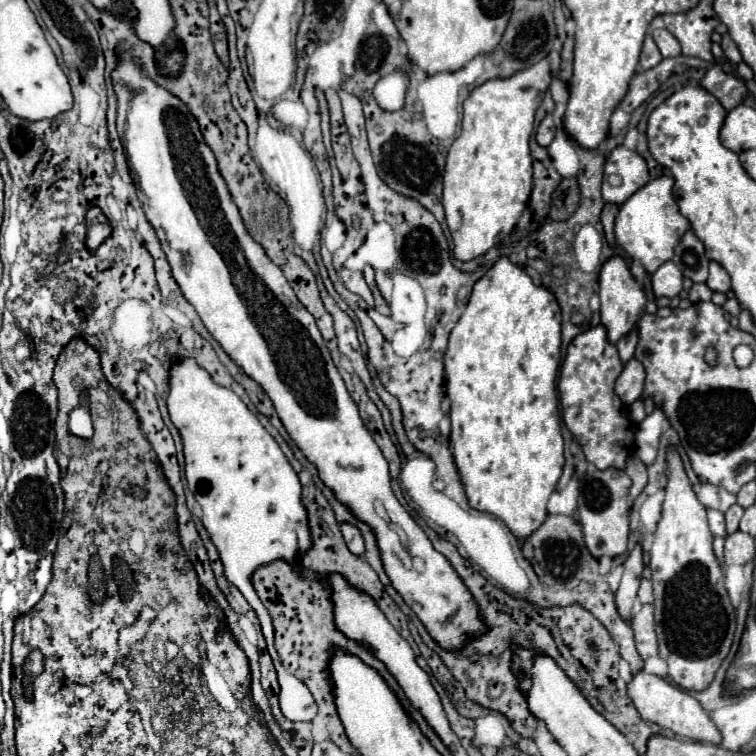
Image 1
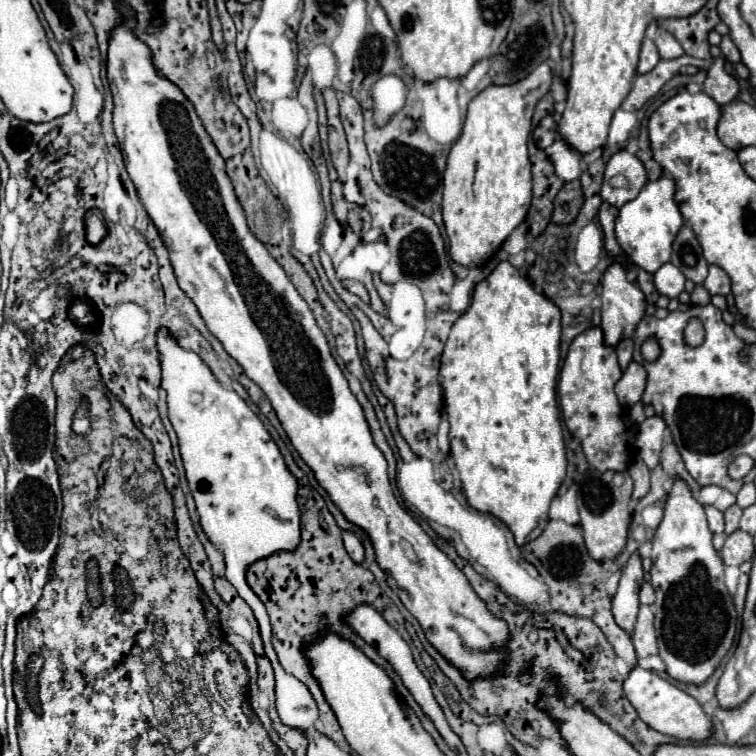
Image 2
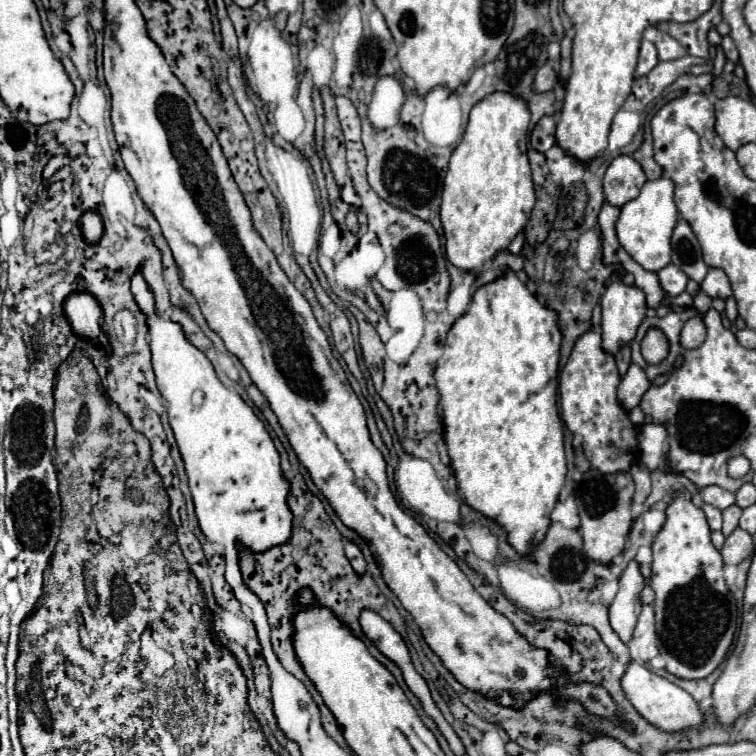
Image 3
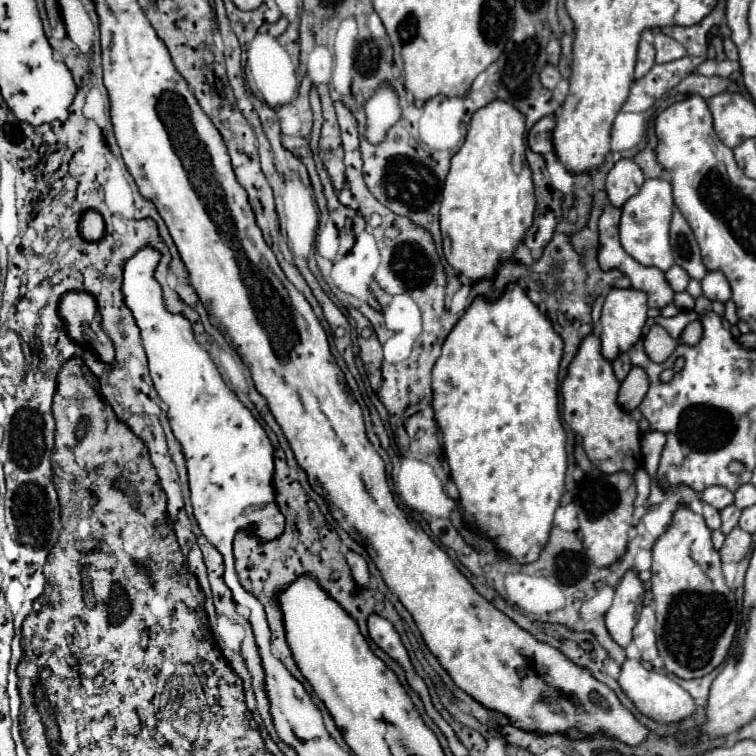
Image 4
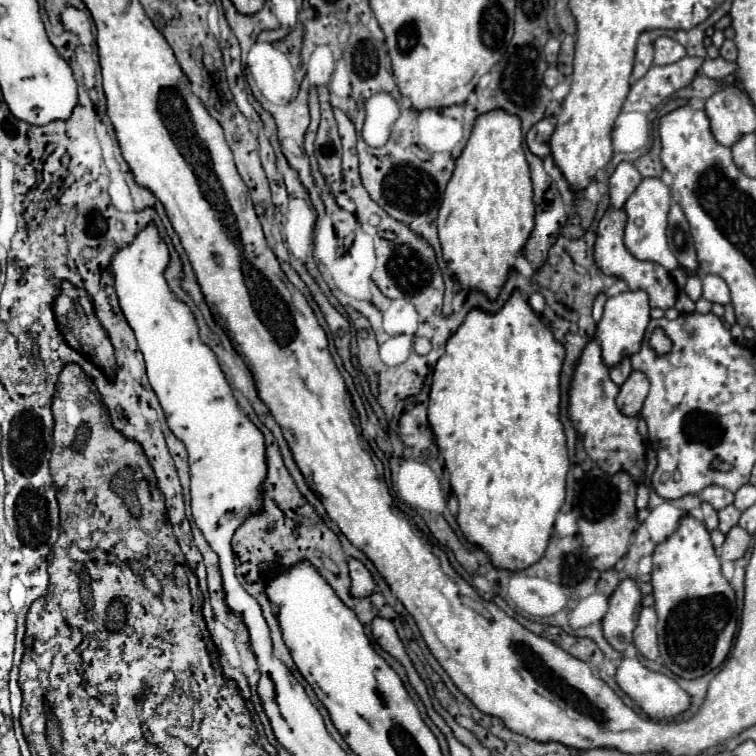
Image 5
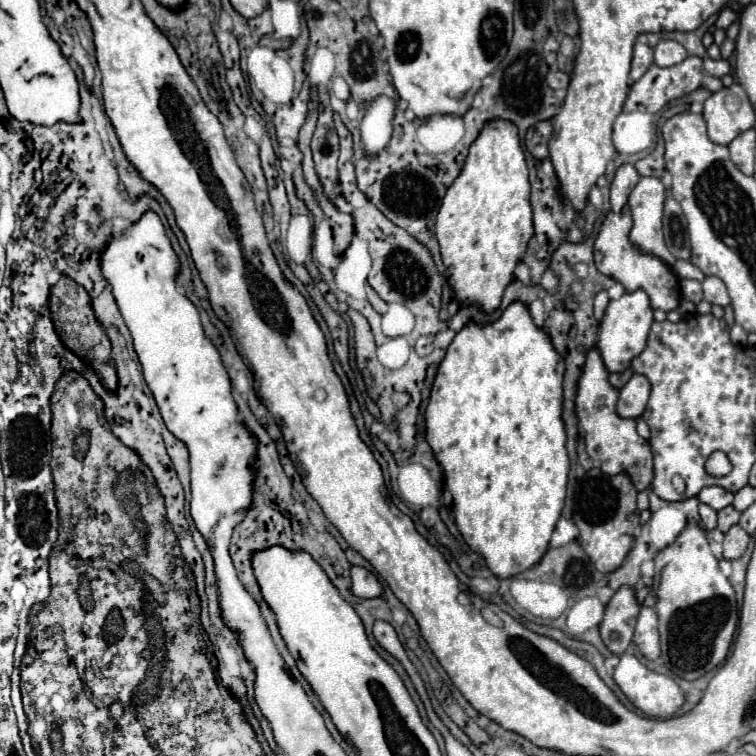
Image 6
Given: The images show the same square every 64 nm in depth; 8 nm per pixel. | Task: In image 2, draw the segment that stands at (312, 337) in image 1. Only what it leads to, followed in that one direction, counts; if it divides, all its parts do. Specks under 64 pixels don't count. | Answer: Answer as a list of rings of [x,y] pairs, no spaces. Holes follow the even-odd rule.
[[[132,22],[114,28],[108,46],[108,84],[114,96],[114,130],[142,206],[170,252],[178,286],[196,304],[208,330],[222,342],[224,350],[268,396],[292,446],[314,470],[320,486],[330,494],[342,514],[370,536],[376,560],[390,578],[388,586],[420,622],[432,646],[446,656],[450,664],[458,666],[468,680],[496,674],[506,658],[506,622],[486,610],[486,604],[476,596],[466,576],[442,550],[436,548],[432,538],[396,500],[386,472],[386,458],[374,444],[362,408],[350,392],[342,370],[334,362],[326,336],[318,328],[308,304],[300,298],[282,266],[268,254],[266,246],[248,230],[244,210],[226,176],[224,160],[206,134],[194,106],[172,82],[156,74],[148,46],[142,44],[130,28]]]

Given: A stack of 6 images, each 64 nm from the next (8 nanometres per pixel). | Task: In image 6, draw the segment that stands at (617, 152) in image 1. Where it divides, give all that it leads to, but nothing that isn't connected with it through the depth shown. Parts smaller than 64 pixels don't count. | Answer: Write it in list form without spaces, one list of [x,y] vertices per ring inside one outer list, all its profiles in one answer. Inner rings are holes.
[[[622,164],[616,170],[616,176],[610,184],[610,204],[612,204],[614,212],[620,212],[624,208],[632,188],[638,184],[638,180],[640,180],[640,174],[636,172],[636,168],[632,164]]]

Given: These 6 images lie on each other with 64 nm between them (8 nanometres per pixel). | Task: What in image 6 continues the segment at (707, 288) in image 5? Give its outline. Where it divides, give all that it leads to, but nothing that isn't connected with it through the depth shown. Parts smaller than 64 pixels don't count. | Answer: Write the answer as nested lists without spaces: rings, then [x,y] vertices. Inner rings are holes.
[[[706,276],[702,280],[702,288],[704,288],[704,300],[708,300],[710,304],[718,304],[718,306],[728,306],[730,304],[726,284],[720,278]]]

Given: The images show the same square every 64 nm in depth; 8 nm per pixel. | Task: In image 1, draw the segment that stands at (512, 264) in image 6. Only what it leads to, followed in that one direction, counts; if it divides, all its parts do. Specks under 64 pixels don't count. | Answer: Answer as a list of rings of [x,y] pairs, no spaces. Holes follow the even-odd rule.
[[[540,60],[516,76],[504,80],[488,80],[476,86],[462,104],[462,130],[452,142],[446,159],[446,172],[442,173],[444,212],[446,222],[454,238],[454,256],[458,260],[472,260],[486,254],[492,246],[500,244],[516,226],[532,190],[532,156],[530,156],[530,134],[534,128],[534,114],[542,102],[542,96],[552,80],[548,60]]]

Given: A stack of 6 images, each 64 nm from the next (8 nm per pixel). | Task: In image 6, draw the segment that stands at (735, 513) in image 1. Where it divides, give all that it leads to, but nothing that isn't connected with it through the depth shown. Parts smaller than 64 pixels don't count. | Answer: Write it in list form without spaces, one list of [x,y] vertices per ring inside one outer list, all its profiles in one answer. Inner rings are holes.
[[[726,506],[724,510],[718,512],[718,530],[728,532],[730,526],[738,524],[738,518],[740,518],[740,512],[736,512],[734,506]]]

